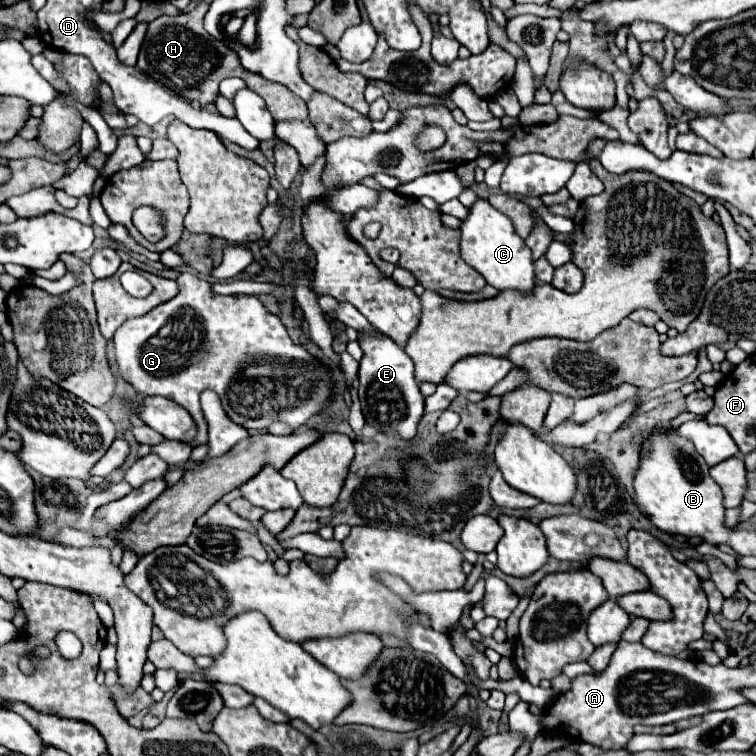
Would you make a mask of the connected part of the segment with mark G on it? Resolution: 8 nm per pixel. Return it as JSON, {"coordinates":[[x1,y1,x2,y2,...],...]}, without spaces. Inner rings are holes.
{"coordinates":[[181,273,177,281,179,281,179,293,177,293,171,301,161,303,157,309,149,311,149,313,143,315,143,317,137,317,137,319,131,319,131,321,123,323,123,325,115,331,113,341,115,341,117,363,119,363,119,371,121,371,123,379,127,379,127,381,129,381,137,391,141,391,143,395,161,395,161,397,167,397,167,399,179,403,181,407,185,407,185,409,191,413,191,417,195,419,195,423,197,423,197,427,199,427,199,435,197,435,197,439,191,443,193,447,208,442,208,427,205,419,203,419,201,407,199,407,199,395,201,395,201,391,205,391,205,389,213,389,213,391,221,397,223,409,225,409,225,413,227,413,233,421,237,421,237,423,243,425,245,429,257,429,257,431,267,429,273,421,283,421,283,423,287,423,291,429,297,429,299,425,307,423,307,421,311,419,311,415,321,413,323,409,327,409,327,407,333,403,335,379,333,379,333,375,331,375,331,369,329,369,325,363,321,363,317,357,309,355,309,351,307,351,303,345,295,345,295,343,291,341,291,337,289,337,285,325,281,323,281,319,279,319,275,313,267,311,267,307,265,307,257,297,251,297,251,295,217,295,217,293,211,291,211,283,209,283,209,281,199,279,199,277,193,275,193,273]]}

